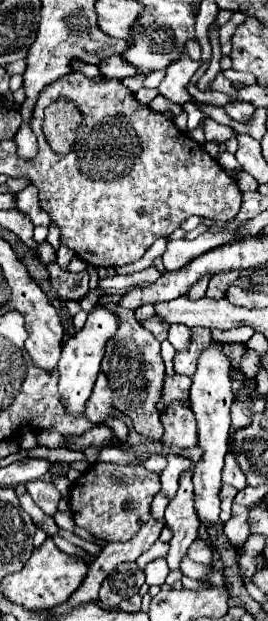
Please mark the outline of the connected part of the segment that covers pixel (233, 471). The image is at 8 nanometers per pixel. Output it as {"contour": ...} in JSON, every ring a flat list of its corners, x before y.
{"contour":[[232,435,228,437,228,455,226,455,226,467,222,471,222,483,234,485,236,489,244,489,246,487,246,475,240,471,240,465,236,463,236,455,232,451]]}

